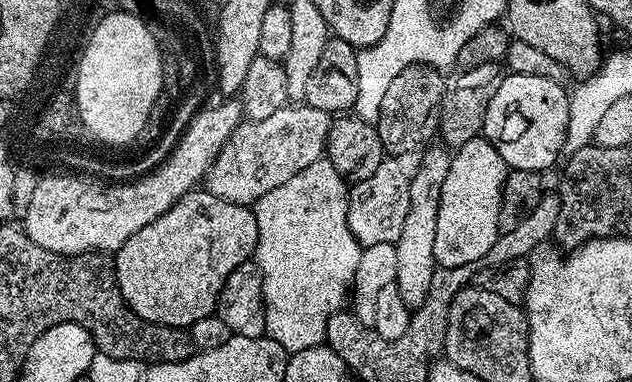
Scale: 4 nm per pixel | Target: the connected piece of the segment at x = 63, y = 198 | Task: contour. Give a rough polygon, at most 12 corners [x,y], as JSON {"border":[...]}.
{"border":[[201,108],[154,172],[130,184],[42,175],[31,242],[116,254],[204,181],[243,123]]}

